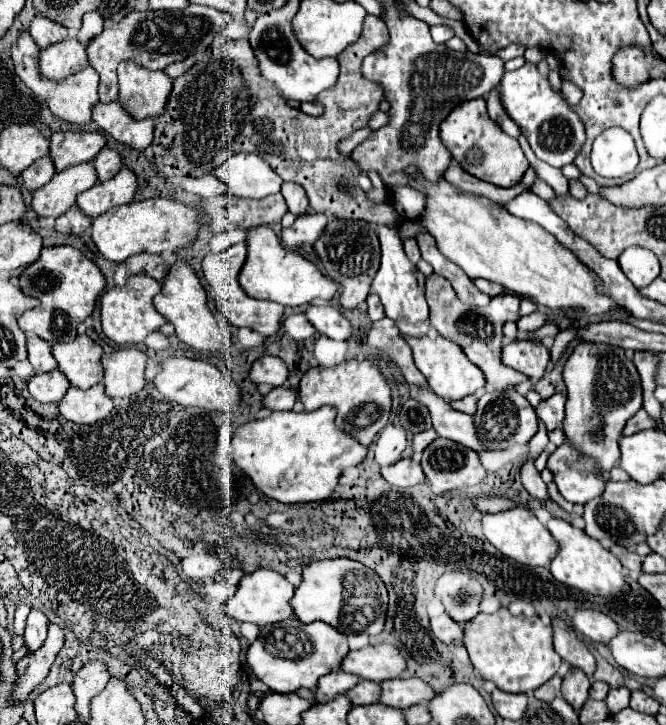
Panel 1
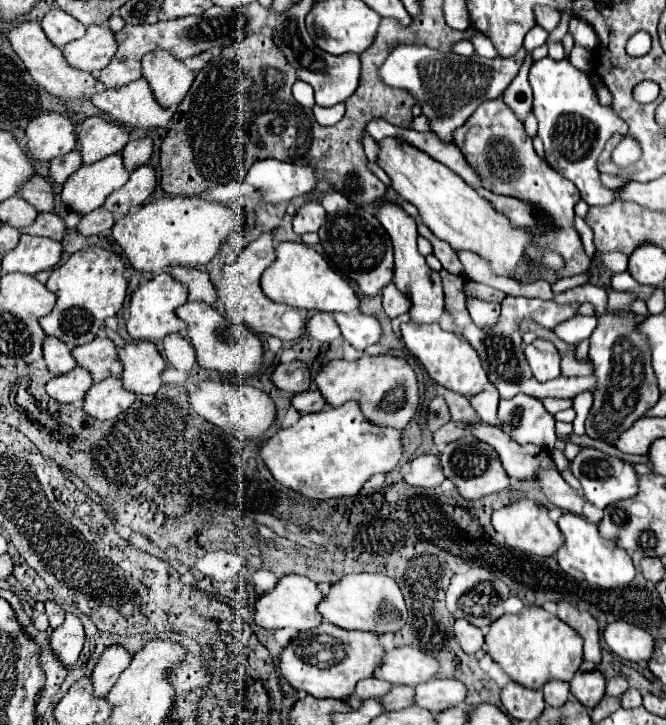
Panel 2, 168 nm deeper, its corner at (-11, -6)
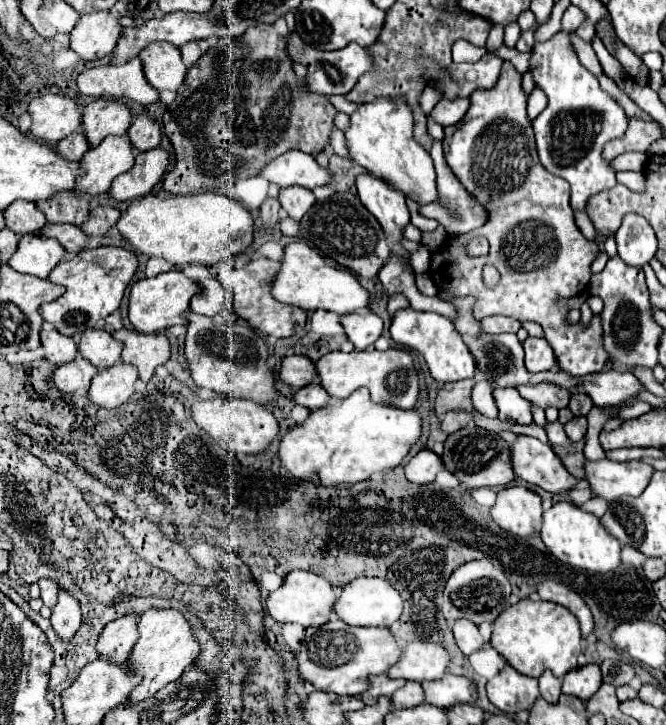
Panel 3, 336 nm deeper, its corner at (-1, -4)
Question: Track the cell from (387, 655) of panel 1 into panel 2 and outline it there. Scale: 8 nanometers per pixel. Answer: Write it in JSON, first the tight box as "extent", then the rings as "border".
{"extent":[374,646,438,688],"border":[[[404,646],[384,654],[380,666],[374,670],[374,678],[414,688],[422,682],[428,682],[436,672],[438,662],[430,654],[414,646]]]}

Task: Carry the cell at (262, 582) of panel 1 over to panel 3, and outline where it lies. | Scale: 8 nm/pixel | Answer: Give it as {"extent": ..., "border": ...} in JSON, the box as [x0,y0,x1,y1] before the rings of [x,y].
{"extent":[266,570,336,626],"border":[[[294,570],[284,578],[284,584],[270,592],[268,600],[266,600],[266,608],[268,614],[276,620],[276,622],[294,622],[294,624],[302,624],[302,626],[322,626],[332,618],[334,612],[334,604],[336,604],[336,592],[330,586],[330,582],[314,572],[306,572],[306,570]]]}

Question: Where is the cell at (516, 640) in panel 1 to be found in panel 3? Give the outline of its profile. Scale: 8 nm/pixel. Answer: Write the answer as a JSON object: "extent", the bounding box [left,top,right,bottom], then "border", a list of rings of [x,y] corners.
{"extent":[490,598,582,678],"border":[[[526,598],[512,604],[498,616],[490,644],[506,658],[510,666],[526,676],[538,678],[546,668],[550,668],[554,676],[562,678],[578,664],[576,660],[582,652],[582,634],[576,616],[568,608],[546,600]]]}

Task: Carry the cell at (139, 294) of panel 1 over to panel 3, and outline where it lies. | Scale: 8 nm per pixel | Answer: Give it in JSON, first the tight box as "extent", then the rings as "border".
{"extent":[128,270,200,334],"border":[[[180,270],[162,272],[154,278],[138,280],[130,292],[128,318],[132,322],[132,328],[138,332],[144,332],[144,334],[152,334],[152,332],[164,332],[166,328],[170,328],[174,324],[186,324],[188,320],[186,320],[184,312],[190,310],[190,300],[196,292],[200,292],[200,284],[196,280],[190,280],[188,276],[184,276]]]}

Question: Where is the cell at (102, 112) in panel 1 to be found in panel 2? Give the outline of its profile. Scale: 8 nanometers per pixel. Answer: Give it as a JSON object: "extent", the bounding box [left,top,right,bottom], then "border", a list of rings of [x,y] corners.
{"extent":[92,78,172,128],"border":[[[144,78],[118,90],[98,92],[92,96],[92,104],[104,112],[108,120],[128,128],[168,128],[172,118],[172,110],[156,104],[156,98]]]}

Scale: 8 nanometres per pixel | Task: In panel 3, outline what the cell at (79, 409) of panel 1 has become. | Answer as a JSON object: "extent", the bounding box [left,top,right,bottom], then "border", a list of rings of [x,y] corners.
{"extent":[90,364,138,408],"border":[[[114,364],[112,368],[100,370],[90,386],[90,400],[102,408],[118,408],[132,394],[138,380],[134,364]]]}

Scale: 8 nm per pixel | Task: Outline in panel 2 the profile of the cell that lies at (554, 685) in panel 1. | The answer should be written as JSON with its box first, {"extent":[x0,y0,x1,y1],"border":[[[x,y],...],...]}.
{"extent":[544,680,570,708],"border":[[[552,680],[548,682],[544,688],[544,700],[548,706],[554,706],[554,708],[560,708],[568,698],[570,698],[570,684],[568,682],[558,682],[558,680]]]}

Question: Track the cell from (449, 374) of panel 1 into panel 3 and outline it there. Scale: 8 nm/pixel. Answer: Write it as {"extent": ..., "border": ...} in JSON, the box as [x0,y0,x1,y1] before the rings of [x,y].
{"extent":[390,308,476,384],"border":[[[412,308],[398,310],[392,318],[390,334],[402,346],[408,346],[408,348],[414,348],[416,352],[420,352],[430,368],[432,378],[438,382],[446,384],[446,382],[456,382],[456,380],[474,376],[474,370],[476,370],[474,358],[450,318],[444,318],[434,312],[418,312]]]}

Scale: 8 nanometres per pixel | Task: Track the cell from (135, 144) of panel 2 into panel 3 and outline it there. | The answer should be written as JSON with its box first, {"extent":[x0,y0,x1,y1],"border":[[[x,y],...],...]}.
{"extent":[128,114,162,152],"border":[[[144,114],[136,116],[136,120],[134,120],[132,126],[128,128],[128,136],[130,136],[130,140],[132,140],[132,144],[134,144],[134,148],[136,148],[138,152],[152,150],[152,148],[156,148],[156,146],[160,144],[160,140],[162,140],[160,126],[158,126],[152,118],[148,118],[148,116],[144,116]]]}

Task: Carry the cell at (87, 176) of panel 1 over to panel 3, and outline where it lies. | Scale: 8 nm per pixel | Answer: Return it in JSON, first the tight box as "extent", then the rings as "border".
{"extent":[78,134,134,194],"border":[[[124,134],[124,136],[108,136],[98,148],[90,148],[86,152],[86,156],[82,158],[82,168],[86,170],[84,176],[78,178],[78,192],[84,192],[84,194],[102,194],[110,188],[112,180],[126,172],[130,166],[134,166],[134,146],[130,142],[130,138]]]}

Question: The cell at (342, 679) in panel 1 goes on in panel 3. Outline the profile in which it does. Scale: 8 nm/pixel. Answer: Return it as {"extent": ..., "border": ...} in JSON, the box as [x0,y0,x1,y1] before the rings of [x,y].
{"extent":[362,674,406,704],"border":[[[380,674],[380,676],[372,676],[372,686],[370,690],[366,690],[366,694],[362,694],[362,700],[366,704],[376,704],[376,700],[380,696],[392,696],[398,688],[402,688],[406,684],[406,680],[392,680],[388,678],[386,674]]]}

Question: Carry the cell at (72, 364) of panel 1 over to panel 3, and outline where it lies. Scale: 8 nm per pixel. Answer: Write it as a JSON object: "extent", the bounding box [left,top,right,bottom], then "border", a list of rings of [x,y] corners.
{"extent":[78,328,122,370],"border":[[[88,328],[82,334],[82,340],[78,344],[80,354],[90,360],[98,370],[110,368],[120,360],[122,354],[122,342],[114,340],[110,332],[100,328]]]}

